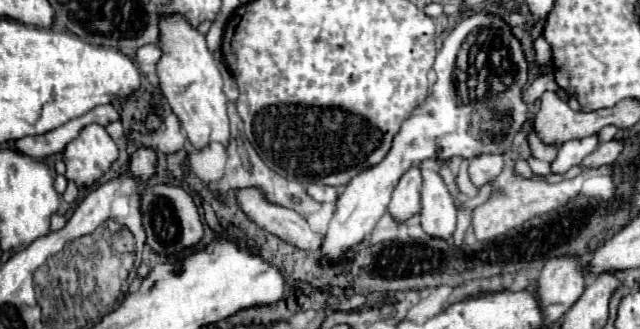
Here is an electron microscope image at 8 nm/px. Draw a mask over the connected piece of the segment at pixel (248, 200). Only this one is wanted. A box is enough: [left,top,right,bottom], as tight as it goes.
[236,186,322,250]

